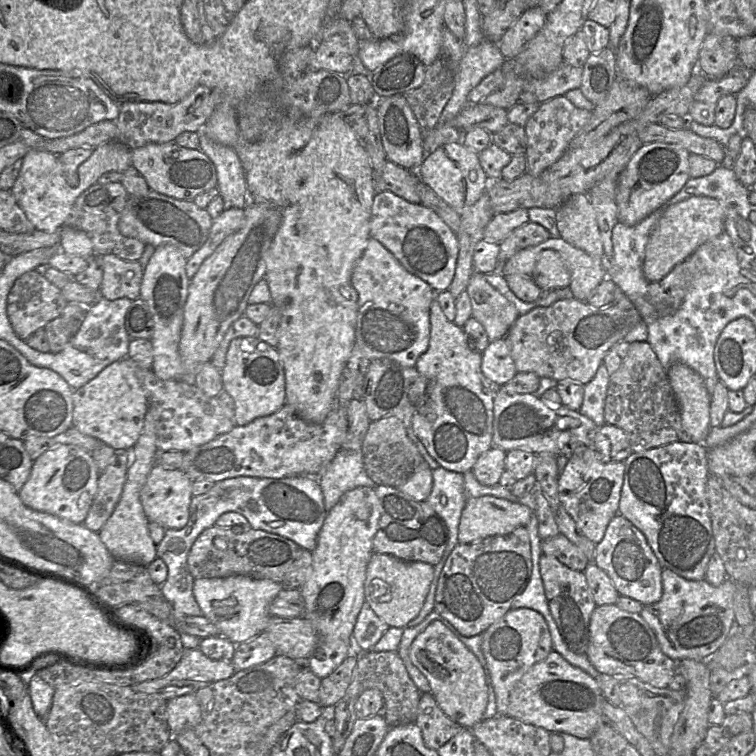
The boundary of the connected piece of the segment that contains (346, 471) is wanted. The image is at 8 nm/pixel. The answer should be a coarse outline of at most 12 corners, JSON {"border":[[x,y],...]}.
{"border":[[340,449],[318,477],[328,512],[348,491],[375,488],[361,450]]}

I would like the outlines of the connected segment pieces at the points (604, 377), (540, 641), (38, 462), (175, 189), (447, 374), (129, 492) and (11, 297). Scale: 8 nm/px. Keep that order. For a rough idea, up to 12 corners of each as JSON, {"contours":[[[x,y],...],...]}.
{"contours":[[[601,364],[584,385],[580,409],[598,427],[604,407],[610,375]],[[510,609],[482,633],[506,715],[520,678],[553,651],[544,617]],[[58,445],[33,461],[18,495],[83,524],[99,476],[91,452]],[[173,142],[132,149],[150,190],[193,200],[217,187],[200,149]],[[430,305],[412,428],[443,468],[493,447],[496,388],[461,327]],[[146,412],[121,497],[98,536],[115,560],[156,559],[141,490],[159,450]],[[34,269],[14,282],[6,311],[26,341],[61,317],[61,289]]]}

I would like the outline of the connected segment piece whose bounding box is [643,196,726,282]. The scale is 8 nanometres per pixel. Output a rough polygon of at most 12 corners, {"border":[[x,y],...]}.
{"border":[[691,196],[671,205],[645,249],[661,280],[724,229],[724,205]]}

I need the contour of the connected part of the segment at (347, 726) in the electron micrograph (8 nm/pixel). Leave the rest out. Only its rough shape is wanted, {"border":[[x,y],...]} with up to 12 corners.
{"border":[[364,652],[332,708],[342,749],[357,699],[377,689],[390,727],[416,720],[421,693],[398,652]]}

